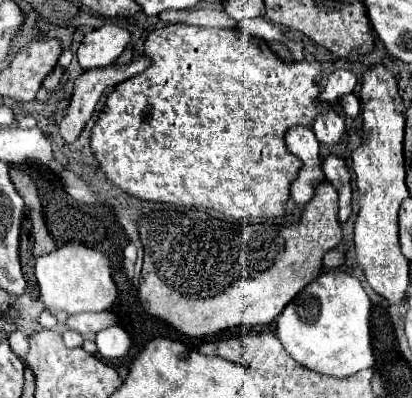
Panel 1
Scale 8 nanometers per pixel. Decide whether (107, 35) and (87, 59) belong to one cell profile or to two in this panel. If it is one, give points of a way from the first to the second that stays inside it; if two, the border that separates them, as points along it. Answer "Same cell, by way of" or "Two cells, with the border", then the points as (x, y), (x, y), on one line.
Same cell, by way of (104, 57), (89, 61)

